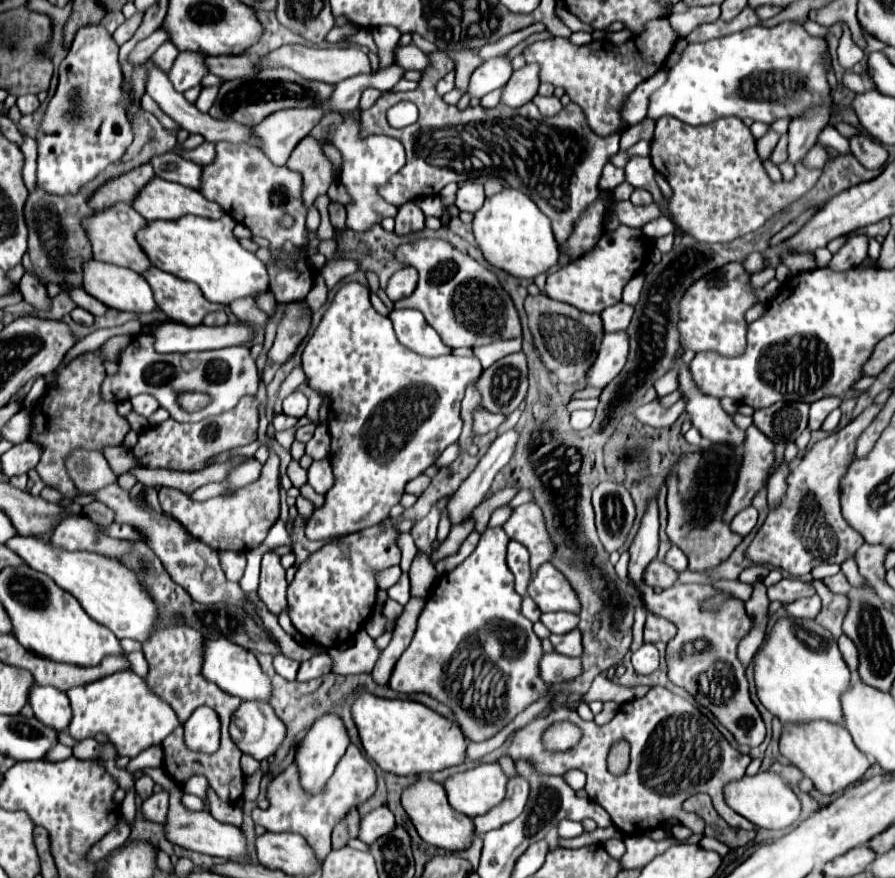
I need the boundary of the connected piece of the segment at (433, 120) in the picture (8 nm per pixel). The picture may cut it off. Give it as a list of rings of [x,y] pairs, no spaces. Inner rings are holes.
[[[444,51],[426,53],[428,67],[422,71],[418,87],[406,93],[382,93],[374,107],[362,111],[360,137],[390,135],[406,147],[406,165],[380,187],[380,195],[400,207],[422,195],[438,195],[448,183],[462,183],[478,177],[500,177],[508,187],[526,193],[540,211],[552,221],[552,231],[558,243],[568,239],[572,223],[598,197],[598,179],[608,159],[618,153],[620,135],[598,137],[588,129],[584,113],[574,103],[568,103],[558,115],[544,117],[534,103],[508,107],[504,103],[486,109],[482,105],[458,109],[448,105],[436,91],[436,83],[456,69],[454,59]],[[394,101],[416,103],[420,117],[404,129],[392,129],[386,121],[386,111]]]

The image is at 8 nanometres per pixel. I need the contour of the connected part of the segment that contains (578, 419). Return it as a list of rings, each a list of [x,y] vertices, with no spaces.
[[[576,409],[572,411],[572,427],[574,429],[586,429],[594,419],[594,411],[592,409]]]

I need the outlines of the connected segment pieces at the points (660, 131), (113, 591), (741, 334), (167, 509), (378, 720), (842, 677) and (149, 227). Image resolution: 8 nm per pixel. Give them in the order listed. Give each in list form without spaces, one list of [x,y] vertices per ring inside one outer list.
[[[660,117],[652,139],[652,165],[658,173],[666,177],[674,191],[668,199],[674,221],[680,225],[682,231],[708,243],[734,241],[740,235],[756,231],[764,225],[768,217],[782,211],[792,201],[800,199],[806,191],[810,191],[820,177],[820,169],[806,169],[802,163],[796,163],[796,177],[792,183],[770,181],[768,173],[762,167],[762,159],[756,153],[756,139],[738,117],[722,117],[698,127],[686,125],[676,117]]]
[[[14,535],[6,541],[6,545],[14,553],[18,553],[30,567],[46,573],[58,587],[72,593],[82,609],[94,621],[108,627],[118,639],[130,637],[142,643],[142,639],[148,639],[148,635],[154,631],[152,625],[156,623],[156,603],[144,591],[136,575],[132,575],[132,571],[128,571],[120,563],[114,563],[112,559],[90,551],[66,551],[62,547],[54,547],[52,541],[44,541],[42,537],[32,535]]]
[[[728,263],[720,271],[712,271],[704,279],[698,279],[680,301],[680,333],[682,347],[692,351],[718,351],[722,355],[740,355],[746,347],[746,327],[744,313],[762,301],[762,289],[752,291],[750,275],[744,271],[742,263]]]
[[[268,449],[268,461],[264,463],[260,479],[238,489],[232,497],[214,497],[204,503],[196,503],[190,499],[190,495],[178,489],[162,487],[158,491],[160,505],[164,513],[180,521],[196,541],[202,541],[216,551],[250,551],[264,541],[270,527],[280,517],[278,467],[280,467],[278,455]]]
[[[366,693],[354,701],[352,717],[366,755],[374,759],[382,771],[394,775],[422,775],[466,761],[468,745],[458,723],[416,701],[380,699]]]
[[[780,617],[754,657],[754,683],[760,703],[782,723],[826,719],[842,723],[840,695],[848,689],[850,669],[844,663],[836,639],[814,619]]]
[[[184,215],[184,219],[174,219],[172,223],[146,223],[146,227],[136,233],[136,241],[154,267],[184,281],[196,283],[208,301],[230,305],[238,297],[250,297],[258,291],[268,291],[266,265],[256,259],[252,251],[240,247],[232,227],[230,215],[224,215],[216,221]]]

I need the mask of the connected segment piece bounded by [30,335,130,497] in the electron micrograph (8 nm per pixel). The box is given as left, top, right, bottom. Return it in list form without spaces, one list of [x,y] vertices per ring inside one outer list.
[[[118,335],[108,339],[100,349],[76,357],[70,365],[66,365],[58,373],[56,385],[32,409],[34,421],[32,421],[30,439],[44,445],[44,455],[36,465],[36,471],[40,473],[42,481],[48,487],[58,489],[64,497],[76,495],[76,487],[68,479],[68,473],[64,471],[64,459],[68,451],[76,447],[102,451],[106,445],[122,445],[124,435],[130,431],[130,423],[122,415],[118,415],[116,405],[100,397],[100,383],[104,381],[106,375],[102,361],[104,359],[118,361],[118,353],[126,345],[128,345],[128,337]]]

